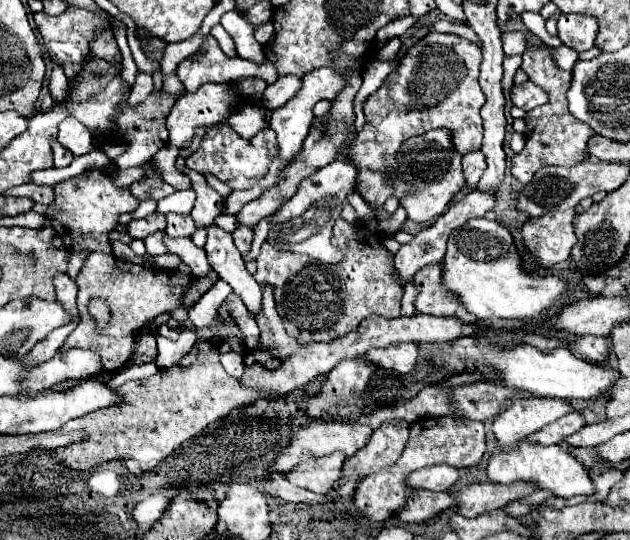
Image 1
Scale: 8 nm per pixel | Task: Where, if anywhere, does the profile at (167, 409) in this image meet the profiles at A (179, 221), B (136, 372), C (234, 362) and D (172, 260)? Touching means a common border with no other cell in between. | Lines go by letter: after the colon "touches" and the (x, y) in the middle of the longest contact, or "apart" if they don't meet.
A: apart
B: touches (136, 379)
C: touches (224, 369)
D: apart

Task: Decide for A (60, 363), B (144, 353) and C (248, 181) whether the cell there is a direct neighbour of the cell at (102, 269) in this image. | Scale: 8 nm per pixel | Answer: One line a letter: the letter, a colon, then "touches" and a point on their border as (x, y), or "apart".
A: touches (86, 349)
B: touches (134, 338)
C: apart

